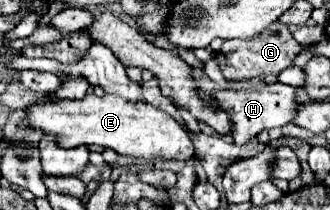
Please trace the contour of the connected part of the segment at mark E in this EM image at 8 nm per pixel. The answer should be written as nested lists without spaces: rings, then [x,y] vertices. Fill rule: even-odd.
[[[85,94],[81,100],[39,100],[31,106],[27,106],[27,122],[33,128],[41,128],[45,134],[53,134],[59,140],[59,146],[63,148],[75,148],[75,146],[103,146],[111,148],[117,154],[141,158],[141,160],[153,160],[153,158],[165,158],[165,160],[189,160],[193,158],[193,142],[183,126],[175,118],[171,118],[167,112],[147,104],[147,102],[129,102],[119,96],[105,94],[103,98],[95,94]]]

